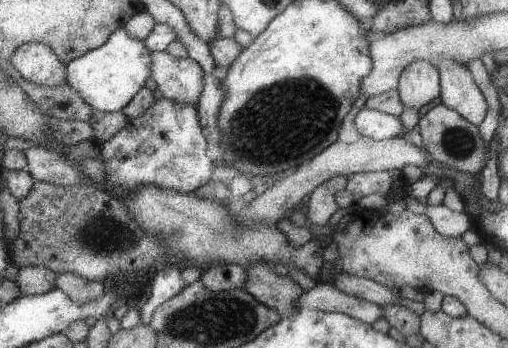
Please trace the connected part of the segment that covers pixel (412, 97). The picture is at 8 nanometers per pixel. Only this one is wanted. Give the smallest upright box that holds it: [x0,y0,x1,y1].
[397,60,439,112]

